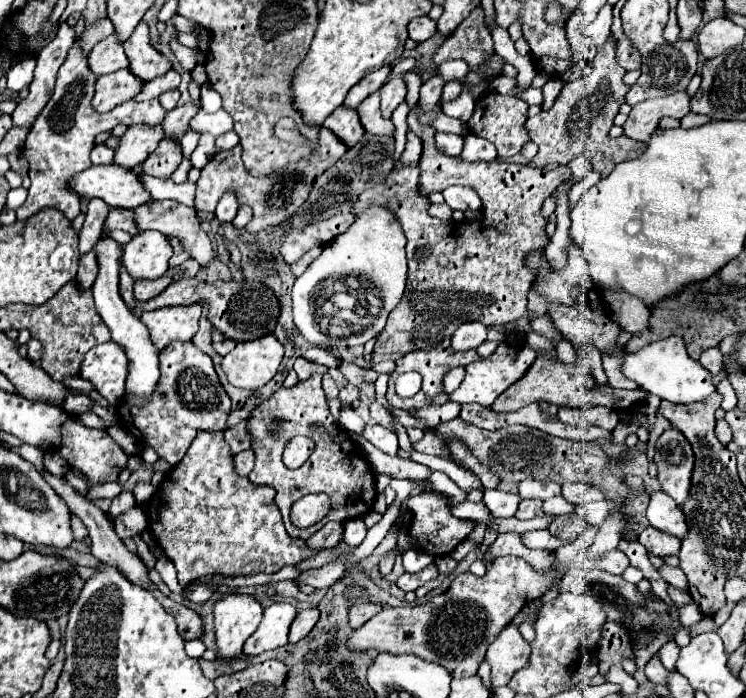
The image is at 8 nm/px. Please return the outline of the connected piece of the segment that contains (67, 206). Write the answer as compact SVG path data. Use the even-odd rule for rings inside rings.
M75 42L67 60L59 68L53 96L35 120L35 124L25 140L27 148L23 146L23 154L29 160L31 186L29 186L29 196L27 196L25 204L17 210L17 220L29 220L43 208L55 208L55 210L63 212L63 216L67 220L73 220L79 214L79 198L71 196L71 192L67 192L67 188L63 188L63 184L67 184L67 180L73 174L91 166L89 152L95 146L95 136L99 132L115 128L117 124L125 124L125 126L147 124L151 128L163 124L165 110L161 108L159 100L147 100L147 102L129 100L123 106L113 108L109 114L95 112L91 108L95 80L97 80L97 76L87 68L87 58L81 54L81 48Z

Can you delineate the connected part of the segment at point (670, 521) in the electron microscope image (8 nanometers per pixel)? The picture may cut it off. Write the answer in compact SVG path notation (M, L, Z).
M655 492L651 496L651 506L647 508L647 520L653 528L659 528L661 532L673 534L677 538L683 538L683 532L687 532L681 508L665 492Z

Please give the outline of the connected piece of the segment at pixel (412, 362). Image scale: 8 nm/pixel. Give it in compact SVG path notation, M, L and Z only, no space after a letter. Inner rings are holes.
M447 336L447 338L443 338L437 346L431 346L431 348L425 348L425 350L417 350L417 352L411 352L411 354L405 354L403 358L399 358L395 364L397 364L397 368L391 372L391 376L389 376L389 390L387 390L387 400L391 402L391 406L393 408L401 408L401 410L411 410L411 408L421 408L421 406L429 406L431 404L431 398L435 396L435 394L439 394L441 392L441 380L443 380L443 376L451 370L451 368L456 368L459 366L466 366L471 362L478 360L479 356L476 350L469 350L466 352L455 352L453 348L451 348L451 338ZM407 370L417 370L421 376L423 376L423 388L413 396L413 398L399 398L397 394L395 394L395 380L397 380L397 376L399 374L403 374L403 372L407 372Z

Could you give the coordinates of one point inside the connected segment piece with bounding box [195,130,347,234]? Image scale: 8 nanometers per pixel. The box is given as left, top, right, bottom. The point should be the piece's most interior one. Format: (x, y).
(274, 199)

